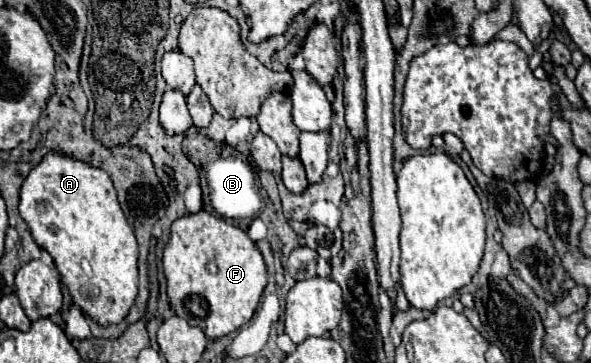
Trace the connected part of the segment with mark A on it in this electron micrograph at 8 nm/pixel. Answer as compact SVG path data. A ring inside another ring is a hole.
M53 149L23 179L19 213L29 225L35 243L47 249L53 257L61 281L67 285L73 301L81 307L81 311L101 325L123 321L137 297L137 239L119 207L117 191L109 175L91 163Z

